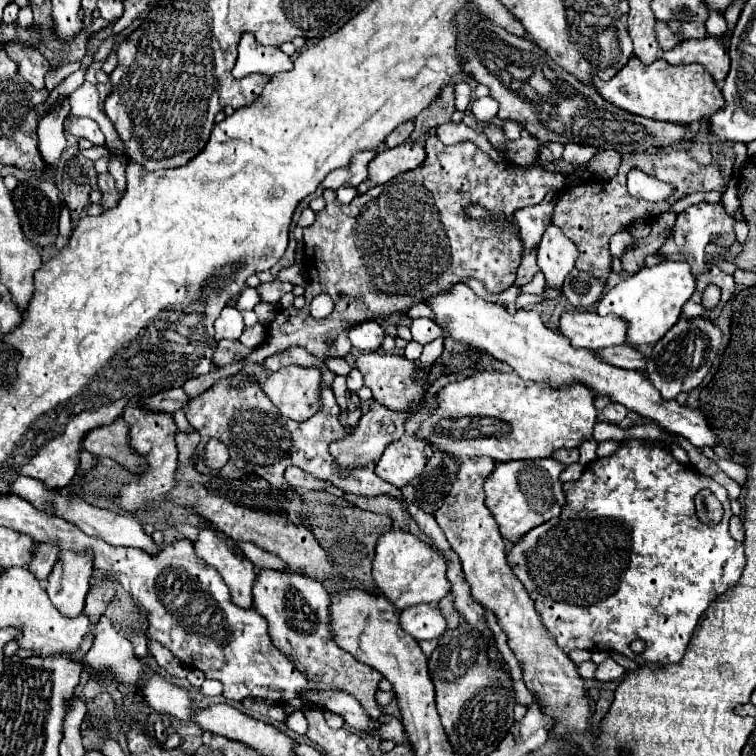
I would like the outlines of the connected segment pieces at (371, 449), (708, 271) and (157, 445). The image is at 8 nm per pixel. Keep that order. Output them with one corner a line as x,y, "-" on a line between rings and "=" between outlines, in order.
372,401
374,407
370,407
368,411
364,411
358,427
354,427
354,431
344,437
342,441
336,441
330,445
330,451
334,453
336,457
336,463
342,467
342,469
354,469
354,467
360,467
368,461
378,461
378,457
384,453
384,449
388,447
388,443
392,441
398,441
402,435
404,435
404,423
408,421
408,413
398,413
398,411
392,411
384,405
378,405
378,401
=
696,203
692,207
688,207
686,211
682,211
678,215
678,221
668,237
668,241
662,245
660,253
666,257
666,259
672,259
672,261
688,261
690,269
692,269
692,275
698,277
696,279
696,293
686,301
682,313
686,317
700,317
704,315
704,307
702,307
702,293
704,289
714,283
720,287
722,291
722,299
720,299
720,305
714,309
714,311
706,311
708,319
714,319
718,313
720,313
720,307
728,301
728,297
734,293
734,277
726,271
722,271
718,265
714,265
710,261
710,257
706,255
706,245
708,243
716,243
716,245
732,245
736,243
736,233
734,233
734,219
724,211
724,207
720,203
=
130,403
122,417
128,421
130,425
130,443
138,453
146,453
146,461
148,461
148,469
142,475
130,475
130,483
126,487
122,487
116,503
120,507
124,507
126,511
138,511
144,509
150,501
154,499
162,499
166,497
166,493
172,489
174,485
174,471
176,471
176,461
178,461
178,447
176,447
176,423
174,417
168,413
156,413
156,411
146,411
142,407
138,407
138,403

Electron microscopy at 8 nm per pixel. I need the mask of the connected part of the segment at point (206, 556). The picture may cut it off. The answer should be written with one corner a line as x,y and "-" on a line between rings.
208,523
200,525
200,535
194,549
200,559
220,573
230,589
230,599
242,609
252,609
252,585
256,581
256,573
254,565
240,553
240,549
232,543
222,543
216,537
214,527

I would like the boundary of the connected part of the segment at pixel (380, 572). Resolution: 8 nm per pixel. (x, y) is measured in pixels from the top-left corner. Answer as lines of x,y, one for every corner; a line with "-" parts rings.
392,529
378,537
376,555
372,559
372,579
382,595
400,611
420,603
438,603
450,591
444,557
438,557
438,553
432,553
430,545
400,529

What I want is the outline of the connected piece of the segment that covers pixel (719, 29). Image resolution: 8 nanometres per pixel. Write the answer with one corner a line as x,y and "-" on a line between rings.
710,9
710,17
708,17
708,25
706,27
708,27
708,35
710,37
728,39
728,27
726,27
726,21
724,21
722,13

